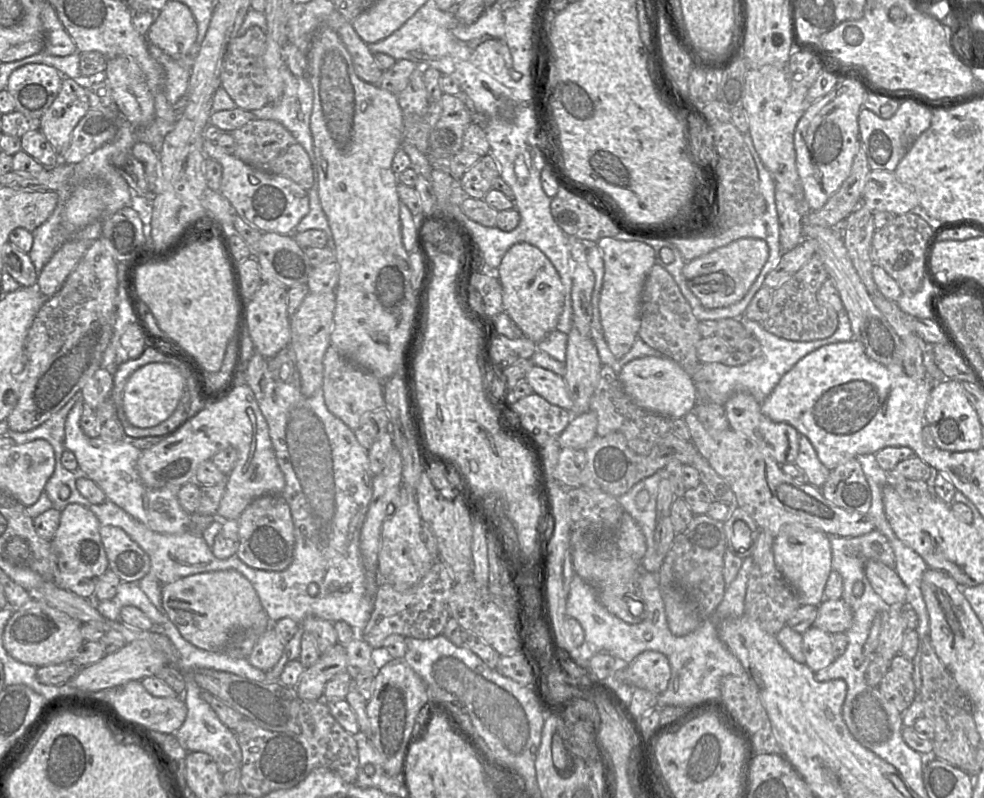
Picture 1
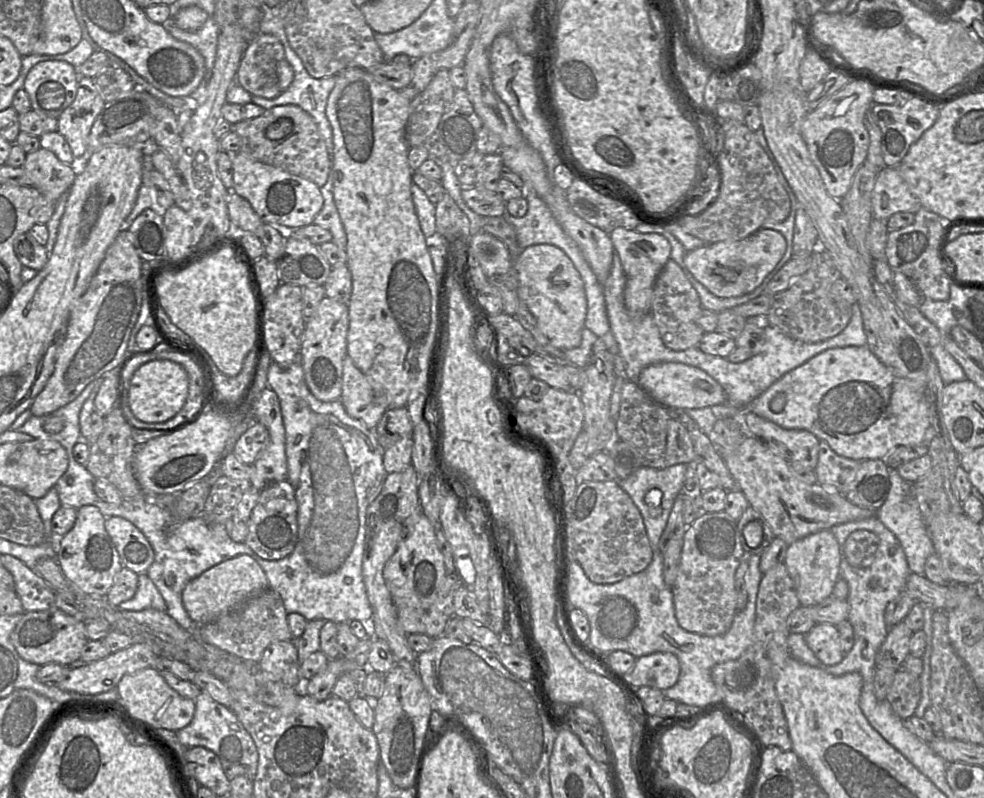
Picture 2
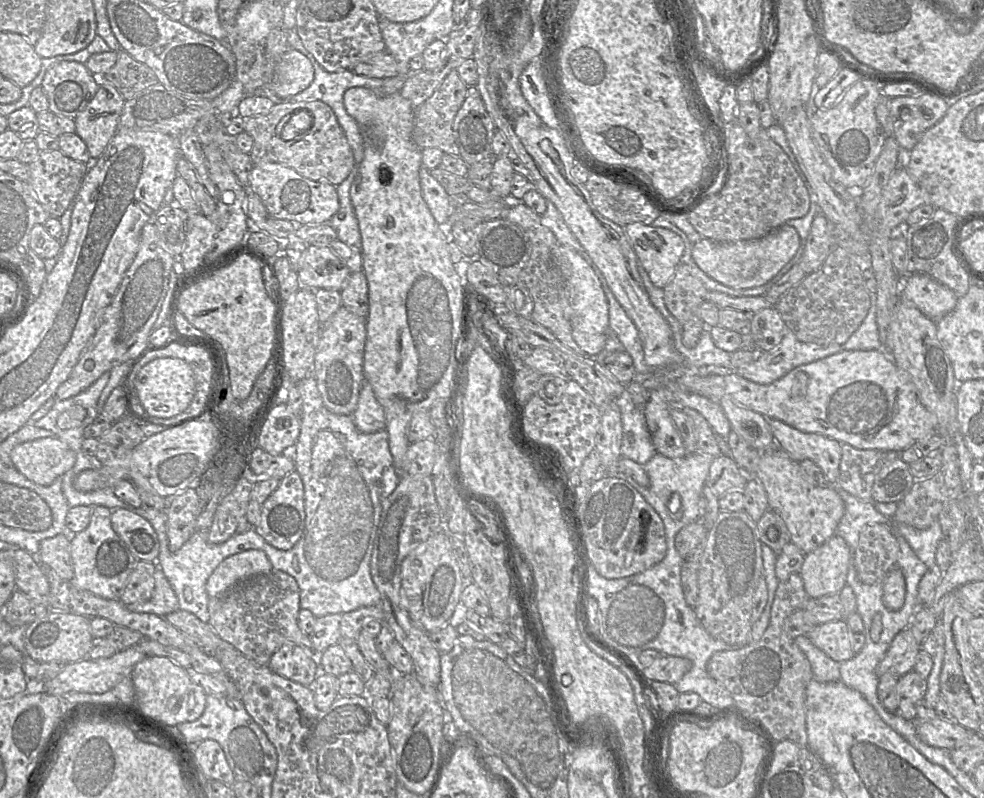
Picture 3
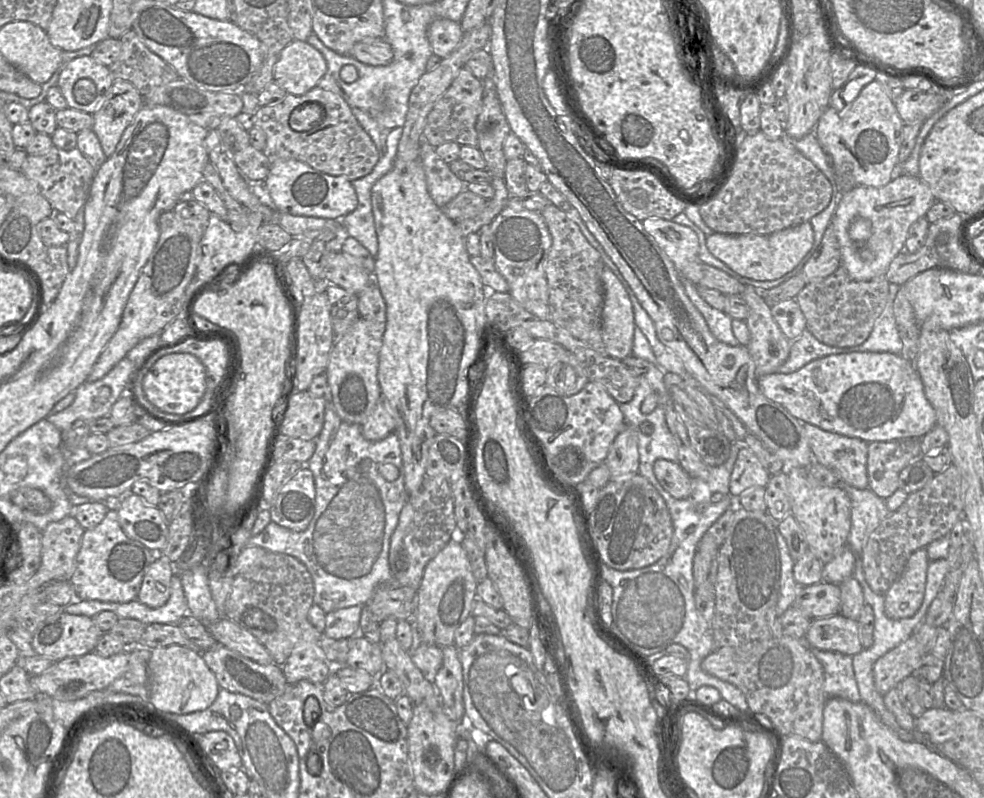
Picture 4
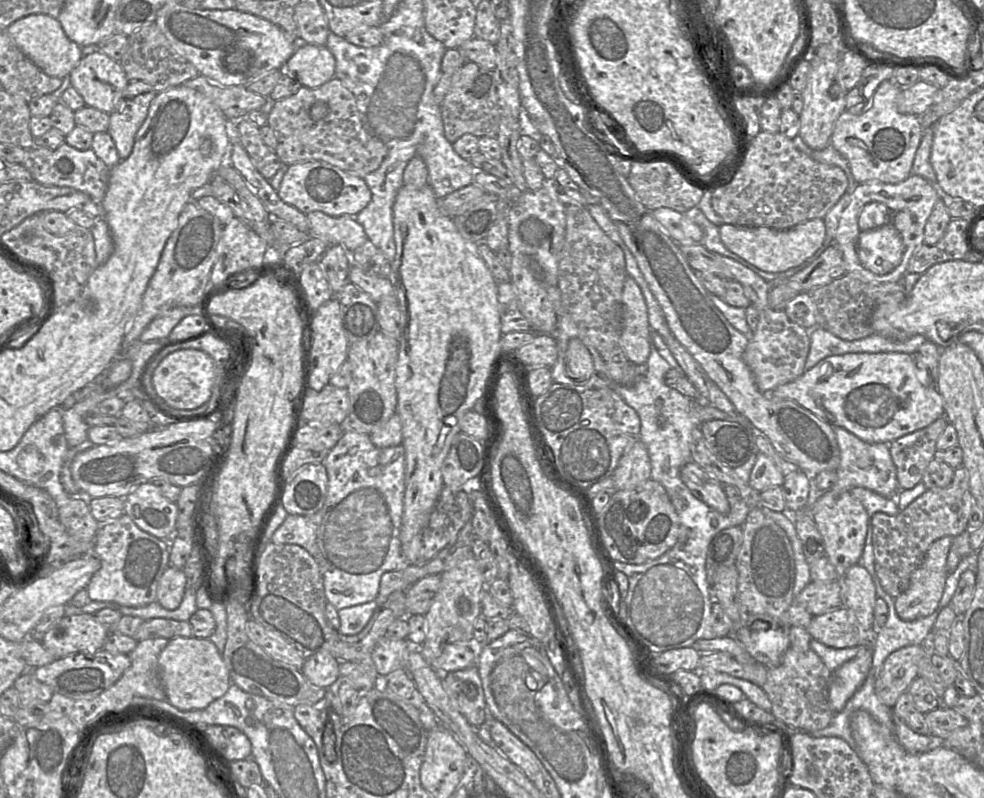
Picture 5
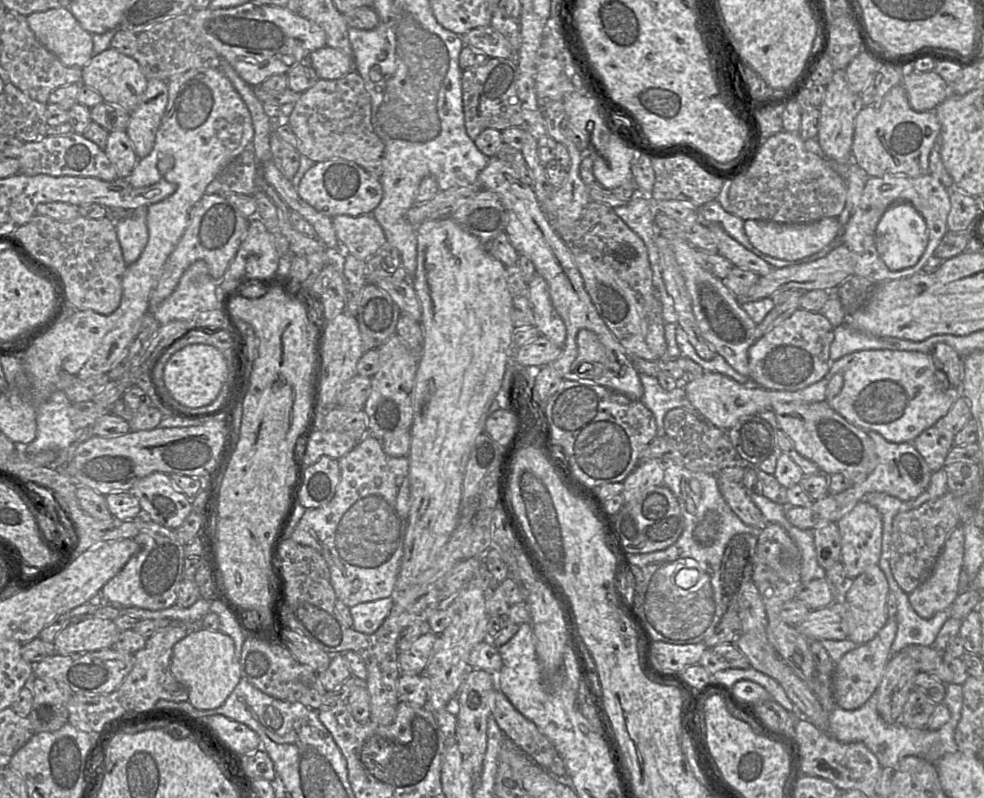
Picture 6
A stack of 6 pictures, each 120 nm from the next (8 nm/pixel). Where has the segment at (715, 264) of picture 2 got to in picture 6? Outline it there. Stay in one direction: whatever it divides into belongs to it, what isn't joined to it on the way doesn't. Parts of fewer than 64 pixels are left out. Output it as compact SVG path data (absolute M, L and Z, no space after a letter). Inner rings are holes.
M837 217L823 218L807 224L785 224L764 220L747 220L744 222L745 233L754 249L754 253L773 258L798 261L810 257L832 244L841 234Z

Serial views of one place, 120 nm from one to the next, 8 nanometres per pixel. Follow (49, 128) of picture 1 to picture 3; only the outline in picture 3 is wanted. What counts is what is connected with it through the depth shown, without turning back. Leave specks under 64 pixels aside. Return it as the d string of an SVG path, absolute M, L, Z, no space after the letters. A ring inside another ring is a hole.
M101 83L94 97L74 118L75 133L85 142L91 159L97 159L119 131L125 100L112 85Z

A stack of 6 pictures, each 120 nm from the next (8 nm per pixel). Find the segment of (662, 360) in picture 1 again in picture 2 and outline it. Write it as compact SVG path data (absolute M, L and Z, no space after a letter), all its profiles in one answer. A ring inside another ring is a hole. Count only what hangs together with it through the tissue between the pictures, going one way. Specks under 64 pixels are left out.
M659 363L645 367L637 383L657 403L681 410L723 405L727 395L723 387L705 371L682 363Z

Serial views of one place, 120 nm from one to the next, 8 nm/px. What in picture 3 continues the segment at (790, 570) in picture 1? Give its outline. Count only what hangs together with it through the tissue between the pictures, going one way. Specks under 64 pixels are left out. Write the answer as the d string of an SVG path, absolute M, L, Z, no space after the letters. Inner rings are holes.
M838 535L806 553L799 575L809 598L838 593L846 585L851 557L852 550Z

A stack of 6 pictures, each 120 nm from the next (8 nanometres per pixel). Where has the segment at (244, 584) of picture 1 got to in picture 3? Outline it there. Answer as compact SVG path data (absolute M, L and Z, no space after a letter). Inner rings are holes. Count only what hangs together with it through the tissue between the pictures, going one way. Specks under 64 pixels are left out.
M250 549L225 558L207 579L205 590L209 598L216 597L236 584L273 569L265 552Z

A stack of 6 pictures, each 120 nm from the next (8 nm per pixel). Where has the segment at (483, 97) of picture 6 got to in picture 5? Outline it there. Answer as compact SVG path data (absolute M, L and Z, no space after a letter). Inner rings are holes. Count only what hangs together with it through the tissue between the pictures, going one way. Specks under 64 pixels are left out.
M466 61L452 77L451 86L441 103L441 117L446 139L453 143L466 134L478 138L497 136L503 116L498 86L501 72L485 69L478 64Z

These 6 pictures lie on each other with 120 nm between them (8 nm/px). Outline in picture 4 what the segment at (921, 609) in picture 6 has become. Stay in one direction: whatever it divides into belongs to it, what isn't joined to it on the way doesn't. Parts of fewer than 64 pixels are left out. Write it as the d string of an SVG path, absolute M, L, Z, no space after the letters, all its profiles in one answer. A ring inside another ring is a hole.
M925 548L911 554L900 577L884 594L888 617L902 619L917 613L924 599L929 563Z

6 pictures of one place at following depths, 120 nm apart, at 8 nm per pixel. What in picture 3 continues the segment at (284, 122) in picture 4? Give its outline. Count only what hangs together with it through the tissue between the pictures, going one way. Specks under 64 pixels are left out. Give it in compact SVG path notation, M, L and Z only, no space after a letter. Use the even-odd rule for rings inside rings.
M320 100L275 103L268 113L245 118L243 131L253 138L253 147L249 152L253 164L276 162L292 168L310 180L327 182L334 186L342 183L353 170L354 158L346 134L332 108ZM298 110L309 111L313 122L298 136L285 141L276 134L276 127L285 115Z

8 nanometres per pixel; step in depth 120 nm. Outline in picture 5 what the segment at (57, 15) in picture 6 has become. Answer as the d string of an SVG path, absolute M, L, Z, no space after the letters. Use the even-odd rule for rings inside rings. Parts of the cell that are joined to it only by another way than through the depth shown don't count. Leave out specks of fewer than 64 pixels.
M31 14L16 20L7 27L8 34L18 48L45 74L63 79L83 57L82 47L70 40L57 18L45 14Z

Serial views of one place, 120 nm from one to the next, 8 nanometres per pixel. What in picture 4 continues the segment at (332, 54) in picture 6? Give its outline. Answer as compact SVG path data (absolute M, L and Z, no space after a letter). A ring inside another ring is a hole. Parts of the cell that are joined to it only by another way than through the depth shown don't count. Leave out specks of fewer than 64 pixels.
M292 41L280 53L273 68L273 82L287 94L303 95L317 86L327 71L323 55L304 41Z

